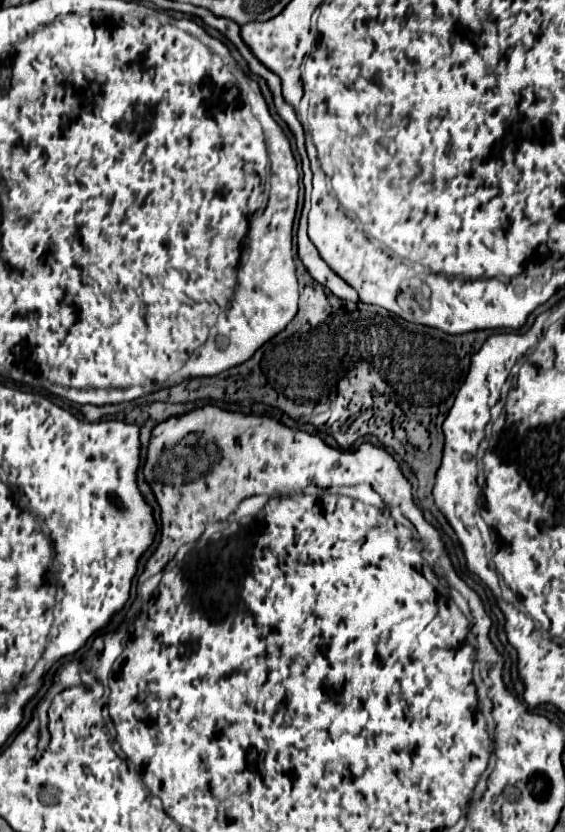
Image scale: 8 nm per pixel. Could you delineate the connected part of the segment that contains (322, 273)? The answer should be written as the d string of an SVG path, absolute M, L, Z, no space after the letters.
M302 223L298 227L298 255L302 259L302 263L306 265L308 273L324 287L328 287L328 265L322 261L318 249L312 245L312 241L306 235L306 225Z

